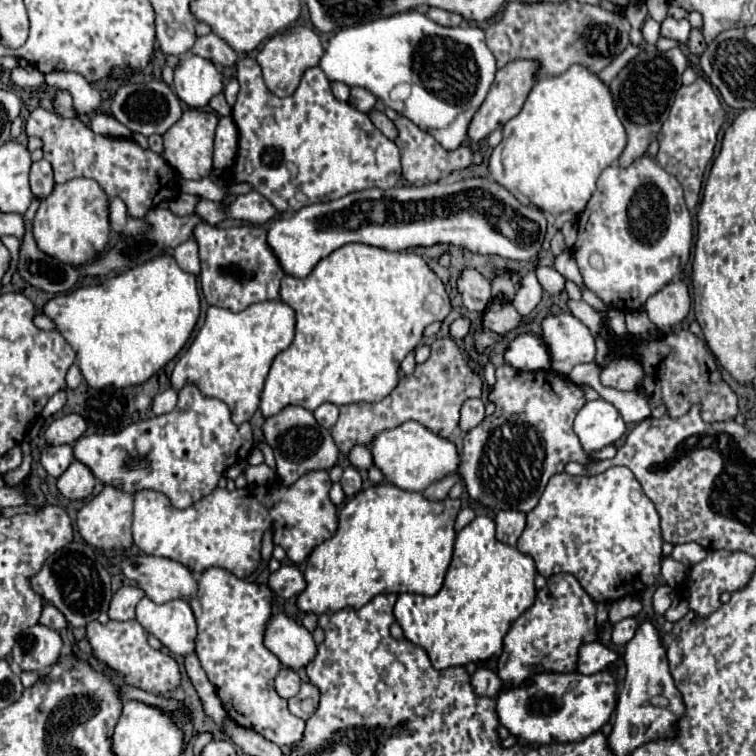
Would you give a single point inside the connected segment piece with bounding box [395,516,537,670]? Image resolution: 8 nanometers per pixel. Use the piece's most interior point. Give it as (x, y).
(489, 585)

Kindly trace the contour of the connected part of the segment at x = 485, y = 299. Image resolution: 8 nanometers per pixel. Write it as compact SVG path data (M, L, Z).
M465 270L463 276L459 278L457 284L461 296L463 296L463 304L469 312L485 312L489 308L489 304L493 302L491 298L491 284L487 278L483 278L477 270Z

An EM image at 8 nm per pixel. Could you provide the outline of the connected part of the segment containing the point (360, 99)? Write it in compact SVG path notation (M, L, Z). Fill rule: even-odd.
M359 86L351 88L351 96L349 96L349 104L353 104L353 108L357 108L359 112L369 112L375 106L375 96Z

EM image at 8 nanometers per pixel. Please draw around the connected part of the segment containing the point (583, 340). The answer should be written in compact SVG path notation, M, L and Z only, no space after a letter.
M549 314L543 318L541 326L555 372L567 376L575 364L595 360L595 338L573 314Z

